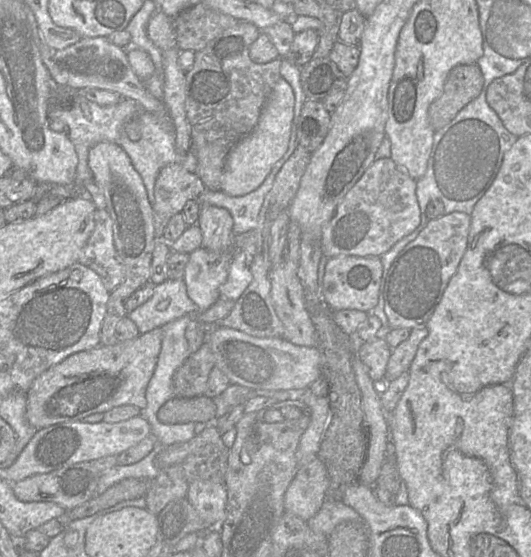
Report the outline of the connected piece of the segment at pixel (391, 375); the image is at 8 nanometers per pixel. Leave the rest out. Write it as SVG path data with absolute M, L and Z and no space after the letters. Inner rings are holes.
M427 326L411 329L409 337L392 349L384 382L387 383L398 378L402 373L409 371L421 341L427 336Z

